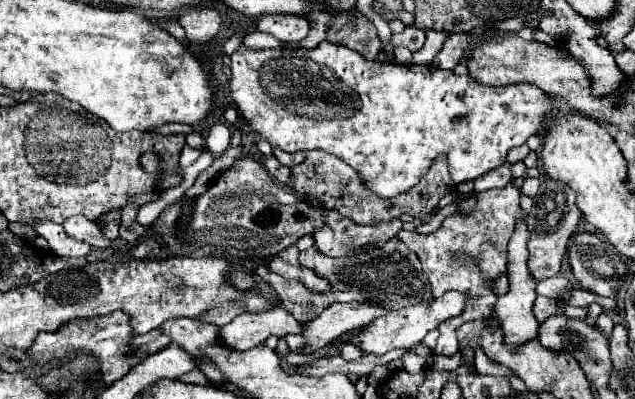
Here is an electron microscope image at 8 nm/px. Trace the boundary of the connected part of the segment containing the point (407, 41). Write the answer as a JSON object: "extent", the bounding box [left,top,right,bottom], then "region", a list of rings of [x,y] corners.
{"extent":[390,27,426,53],"region":[[[406,27],[402,33],[392,35],[390,43],[392,43],[392,47],[398,47],[398,45],[408,47],[414,53],[414,51],[420,51],[420,47],[424,45],[424,39],[426,39],[426,35],[424,35],[422,29],[418,29],[418,27]]]}

